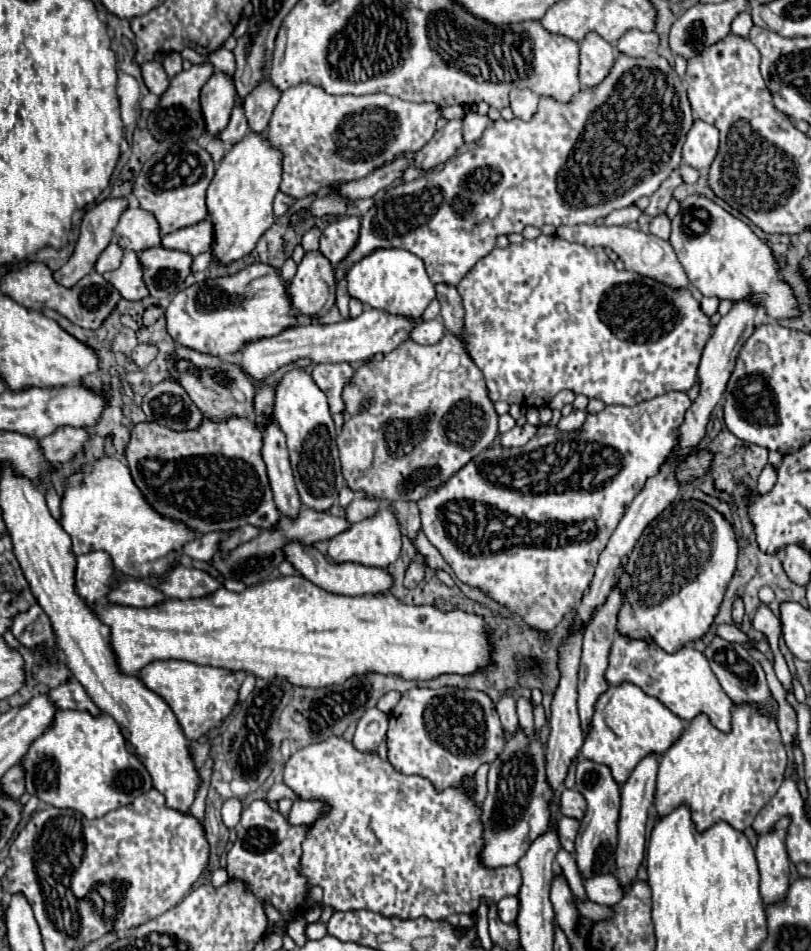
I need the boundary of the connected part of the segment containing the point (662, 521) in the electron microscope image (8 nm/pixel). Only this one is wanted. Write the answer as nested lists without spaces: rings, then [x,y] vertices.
[[[679,500],[665,508],[641,534],[627,566],[619,576],[625,602],[619,614],[617,632],[631,638],[645,638],[657,642],[665,652],[675,652],[687,642],[701,638],[713,624],[713,618],[723,600],[725,588],[735,572],[737,540],[731,522],[701,500]]]

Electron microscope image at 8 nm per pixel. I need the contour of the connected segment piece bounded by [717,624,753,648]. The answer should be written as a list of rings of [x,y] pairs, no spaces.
[[[719,624],[719,626],[717,626],[717,636],[725,638],[727,642],[737,642],[737,644],[741,644],[741,646],[745,646],[745,648],[753,646],[753,644],[749,642],[747,634],[743,634],[743,632],[741,632],[737,626],[733,626],[733,624]]]

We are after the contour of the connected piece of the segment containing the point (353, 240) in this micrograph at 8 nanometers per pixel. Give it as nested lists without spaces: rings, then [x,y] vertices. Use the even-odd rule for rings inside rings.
[[[345,216],[345,218],[333,220],[323,230],[319,250],[333,262],[333,266],[337,266],[353,250],[359,238],[359,228],[361,228],[359,216]]]

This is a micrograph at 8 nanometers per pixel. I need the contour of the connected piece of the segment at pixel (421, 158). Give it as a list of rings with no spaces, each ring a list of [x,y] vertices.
[[[449,120],[445,128],[437,130],[435,136],[415,152],[415,166],[429,170],[439,162],[451,158],[463,146],[463,120]]]

